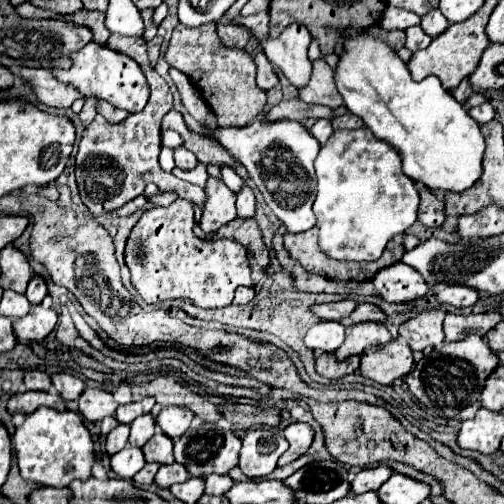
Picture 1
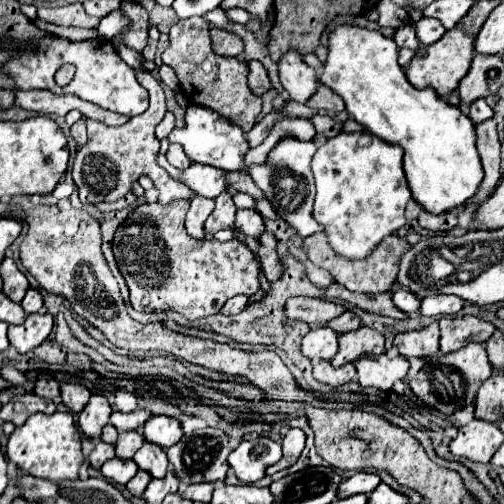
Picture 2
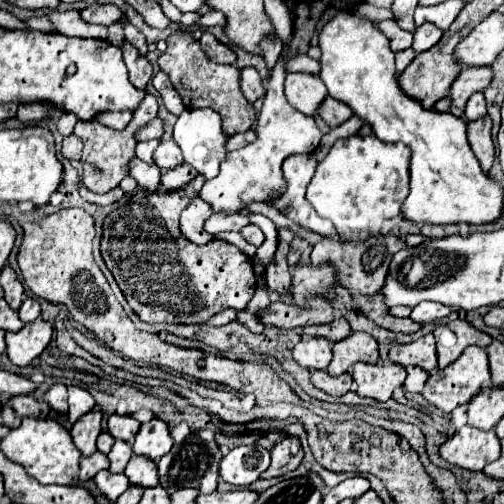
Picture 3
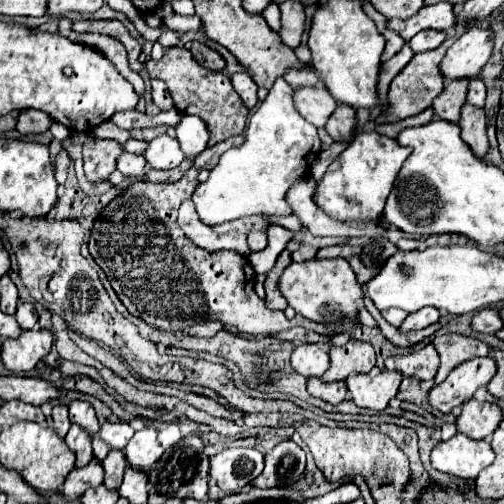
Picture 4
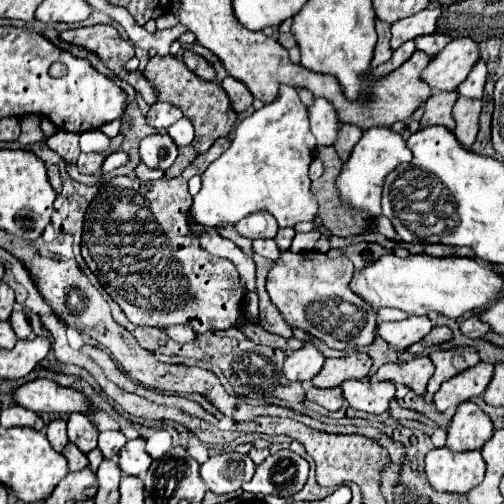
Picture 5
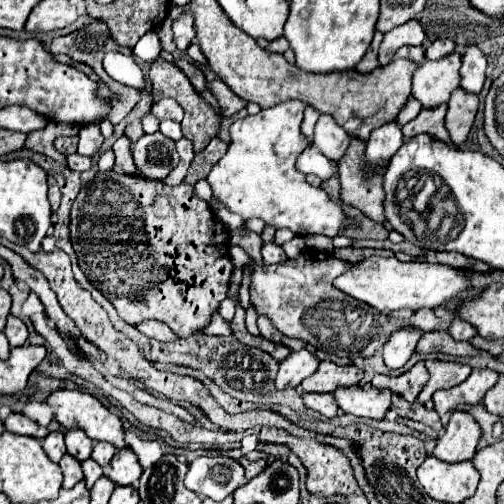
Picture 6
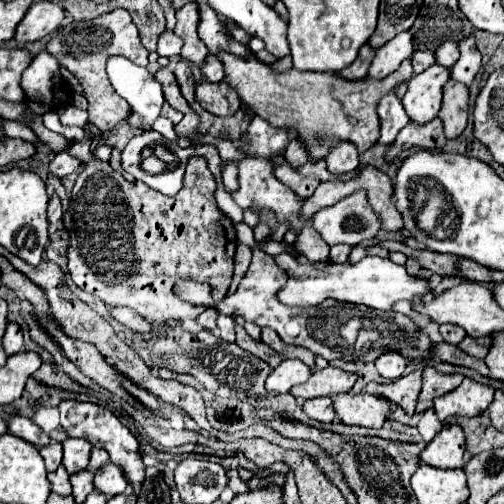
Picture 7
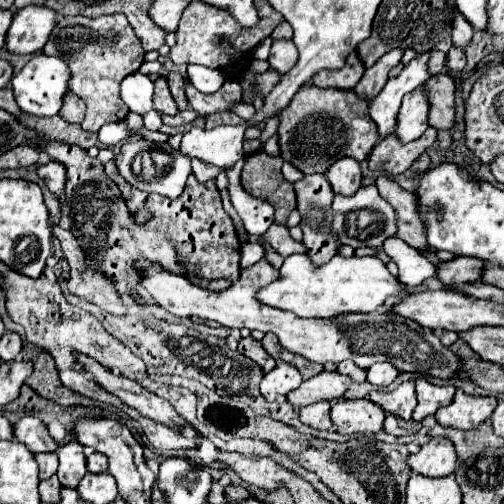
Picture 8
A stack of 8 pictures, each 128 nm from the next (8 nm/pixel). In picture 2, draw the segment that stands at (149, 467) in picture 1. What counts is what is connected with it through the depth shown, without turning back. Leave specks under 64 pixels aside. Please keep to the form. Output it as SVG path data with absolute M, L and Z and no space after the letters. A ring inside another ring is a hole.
M138 472L138 474L136 474L136 476L126 484L126 490L128 490L132 496L140 498L140 496L144 494L148 482L150 482L150 476L148 476L146 472Z

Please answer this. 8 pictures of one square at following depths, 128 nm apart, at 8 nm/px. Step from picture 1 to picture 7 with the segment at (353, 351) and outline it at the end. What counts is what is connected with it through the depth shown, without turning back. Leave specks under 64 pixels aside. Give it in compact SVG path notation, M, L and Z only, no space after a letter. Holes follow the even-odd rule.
M324 368L324 370L316 370L308 382L296 386L290 390L290 394L304 402L304 400L310 400L310 398L320 398L320 396L336 396L336 394L342 394L342 392L348 392L356 382L356 374L348 374L340 368Z

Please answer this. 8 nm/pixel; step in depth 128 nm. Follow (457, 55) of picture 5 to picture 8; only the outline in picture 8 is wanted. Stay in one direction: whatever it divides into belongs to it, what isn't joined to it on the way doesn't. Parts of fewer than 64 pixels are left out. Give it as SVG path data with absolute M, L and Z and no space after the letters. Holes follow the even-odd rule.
M416 88L402 100L394 134L400 138L402 144L408 144L420 138L426 128L428 128L428 96L424 96L422 88Z

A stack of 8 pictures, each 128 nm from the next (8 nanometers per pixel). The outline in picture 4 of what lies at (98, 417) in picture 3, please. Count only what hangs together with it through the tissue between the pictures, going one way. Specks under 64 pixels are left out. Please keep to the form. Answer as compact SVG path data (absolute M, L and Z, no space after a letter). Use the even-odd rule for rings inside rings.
M72 424L70 432L66 434L66 446L76 454L76 466L86 466L94 456L92 456L92 440L88 440L88 436L84 436L84 432L80 432L80 428L76 428L76 424Z

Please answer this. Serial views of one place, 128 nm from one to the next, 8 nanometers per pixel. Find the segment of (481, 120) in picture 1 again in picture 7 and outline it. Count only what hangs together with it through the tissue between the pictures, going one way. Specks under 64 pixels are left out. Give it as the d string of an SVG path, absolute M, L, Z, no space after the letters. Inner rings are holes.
M466 36L458 42L460 46L460 60L454 64L452 68L452 78L462 82L462 84L470 84L474 80L474 76L478 74L482 62L480 62L480 52L476 50L474 44L474 36Z

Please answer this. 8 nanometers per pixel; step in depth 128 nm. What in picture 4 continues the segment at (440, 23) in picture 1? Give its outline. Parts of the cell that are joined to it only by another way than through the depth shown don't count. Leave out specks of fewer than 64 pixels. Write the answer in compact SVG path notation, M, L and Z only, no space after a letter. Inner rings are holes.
M424 30L424 32L416 34L408 44L410 44L410 48L414 52L426 52L426 50L438 48L446 38L448 38L446 32L440 32L440 30Z

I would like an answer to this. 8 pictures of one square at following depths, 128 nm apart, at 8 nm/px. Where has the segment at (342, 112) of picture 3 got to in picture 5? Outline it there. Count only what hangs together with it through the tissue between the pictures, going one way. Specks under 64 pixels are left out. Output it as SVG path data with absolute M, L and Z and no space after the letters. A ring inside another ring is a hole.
M340 124L340 132L338 132L338 140L336 140L334 148L336 148L336 152L338 152L338 156L340 156L342 162L346 162L350 158L350 152L356 146L356 142L360 140L360 136L362 136L360 128L350 126L350 124L348 126Z

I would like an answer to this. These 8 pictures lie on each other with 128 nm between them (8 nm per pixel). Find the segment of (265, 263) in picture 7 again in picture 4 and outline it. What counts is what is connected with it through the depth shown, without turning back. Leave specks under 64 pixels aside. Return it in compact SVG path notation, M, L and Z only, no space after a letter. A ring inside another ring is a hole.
M344 258L332 260L306 260L306 262L290 262L290 266L282 272L278 280L278 288L286 298L288 306L296 310L296 314L320 322L330 328L330 332L350 332L358 324L358 310L364 298L362 286L358 286L356 276L350 264Z

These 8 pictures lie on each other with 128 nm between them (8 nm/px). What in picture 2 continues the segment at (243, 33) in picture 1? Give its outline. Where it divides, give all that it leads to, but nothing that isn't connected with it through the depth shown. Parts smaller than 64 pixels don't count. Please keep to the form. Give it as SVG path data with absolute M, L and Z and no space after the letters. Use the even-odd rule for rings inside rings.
M212 28L210 30L210 40L212 40L212 50L216 54L220 54L220 56L236 58L244 50L244 44L242 44L242 40L236 34L220 30L220 28Z

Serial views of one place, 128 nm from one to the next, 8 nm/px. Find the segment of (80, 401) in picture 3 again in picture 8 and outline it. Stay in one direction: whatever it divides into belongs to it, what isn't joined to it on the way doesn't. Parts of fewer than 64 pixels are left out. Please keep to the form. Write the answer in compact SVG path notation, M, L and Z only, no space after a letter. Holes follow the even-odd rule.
M76 440L66 446L60 446L60 450L58 450L60 466L58 466L56 476L64 488L76 488L76 484L86 474L86 464L84 464L86 458L84 458L82 450L84 450L84 446L78 444Z

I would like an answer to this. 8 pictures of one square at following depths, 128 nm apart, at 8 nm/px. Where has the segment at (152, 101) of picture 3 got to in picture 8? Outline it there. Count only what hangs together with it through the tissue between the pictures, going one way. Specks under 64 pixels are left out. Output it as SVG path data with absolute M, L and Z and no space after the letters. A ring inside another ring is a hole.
M48 162L44 166L40 166L36 170L36 174L46 182L48 190L50 192L60 192L64 188L64 180L66 180L66 172L64 172L64 166L56 164L56 162Z

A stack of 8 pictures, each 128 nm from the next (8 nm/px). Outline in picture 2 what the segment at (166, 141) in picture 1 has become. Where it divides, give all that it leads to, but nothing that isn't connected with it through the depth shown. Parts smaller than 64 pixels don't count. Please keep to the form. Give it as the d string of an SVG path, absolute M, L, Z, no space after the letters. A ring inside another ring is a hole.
M190 104L186 108L184 122L186 122L186 126L184 128L174 128L168 136L168 140L178 142L192 162L222 168L222 170L230 170L230 172L238 170L240 164L244 164L242 158L244 158L244 152L248 150L248 144L244 140L244 132L240 128L236 128L232 122L224 120L218 112L214 112L212 108ZM286 140L284 144L276 144L276 152L272 152L272 160L268 160L268 164L248 168L252 180L264 192L264 196L270 200L270 204L278 212L278 216L282 220L286 220L292 228L296 228L296 232L302 238L324 230L312 216L314 180L312 180L312 172L310 172L310 162L312 162L314 152L316 152L314 142Z

